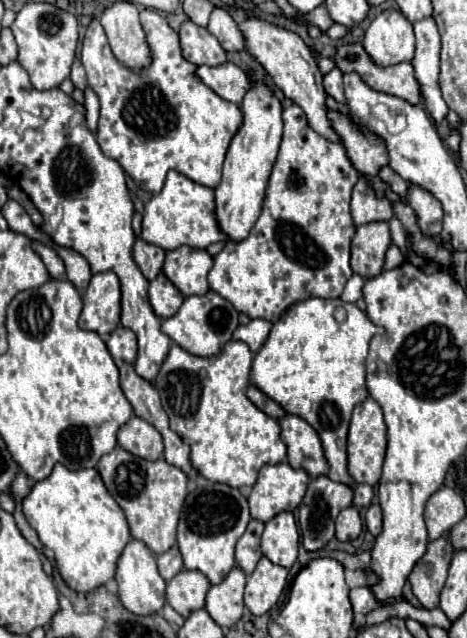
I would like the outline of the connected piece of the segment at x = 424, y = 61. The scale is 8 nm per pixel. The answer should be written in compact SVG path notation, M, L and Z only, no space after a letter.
M432 16L414 22L414 34L416 34L416 56L412 60L414 74L416 74L416 80L420 82L420 90L426 100L428 112L440 124L448 114L448 106L442 100L440 88L438 88L440 34Z

